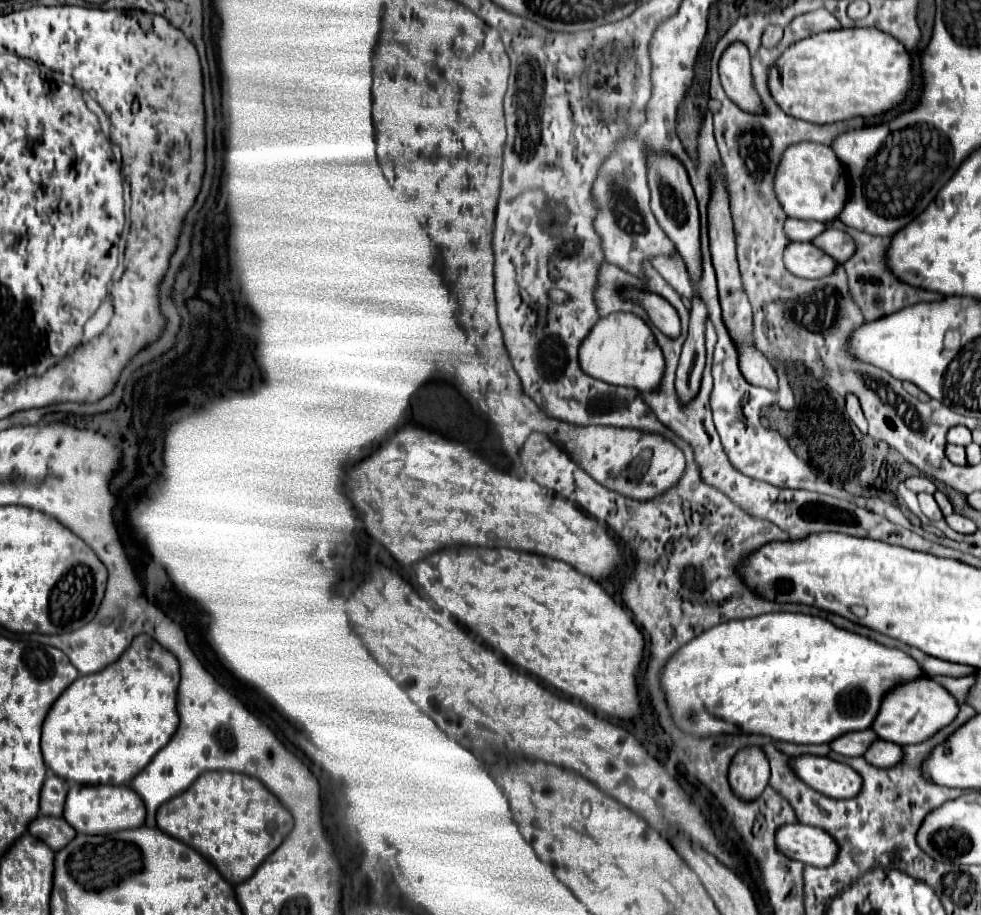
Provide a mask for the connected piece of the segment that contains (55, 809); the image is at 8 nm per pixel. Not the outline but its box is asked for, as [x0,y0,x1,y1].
[41,776,69,816]

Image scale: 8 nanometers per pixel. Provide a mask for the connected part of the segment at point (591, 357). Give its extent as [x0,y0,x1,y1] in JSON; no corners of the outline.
[579,312,665,392]

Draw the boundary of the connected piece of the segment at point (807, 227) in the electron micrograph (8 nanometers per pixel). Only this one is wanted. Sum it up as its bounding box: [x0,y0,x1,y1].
[785,218,825,242]

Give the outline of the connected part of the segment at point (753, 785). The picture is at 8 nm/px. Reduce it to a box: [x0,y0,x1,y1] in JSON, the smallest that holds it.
[729,748,769,800]

